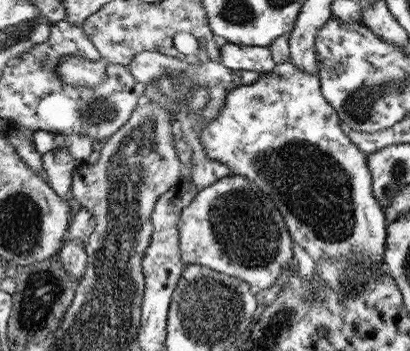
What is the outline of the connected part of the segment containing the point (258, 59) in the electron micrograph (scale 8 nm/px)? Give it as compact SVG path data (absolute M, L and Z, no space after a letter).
M224 42L222 61L226 67L238 71L259 72L260 75L276 69L276 61L269 46L246 46Z

